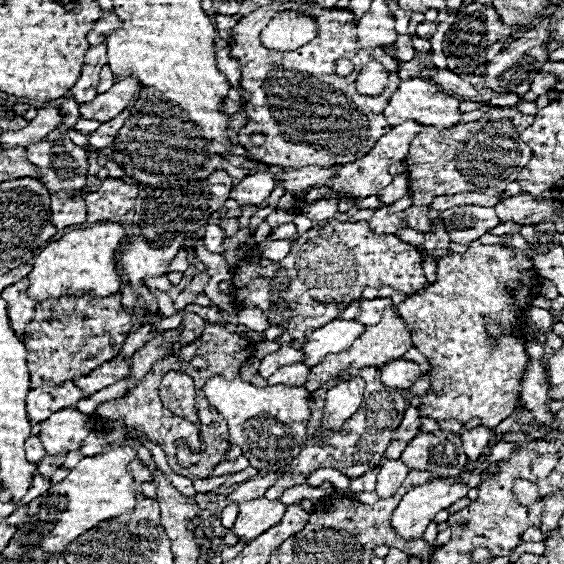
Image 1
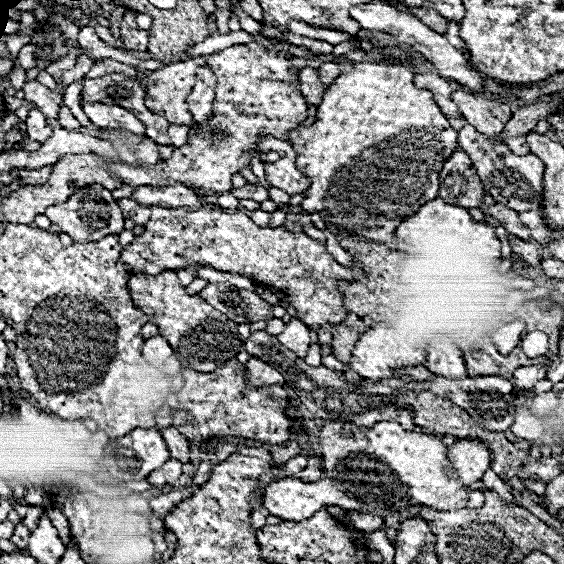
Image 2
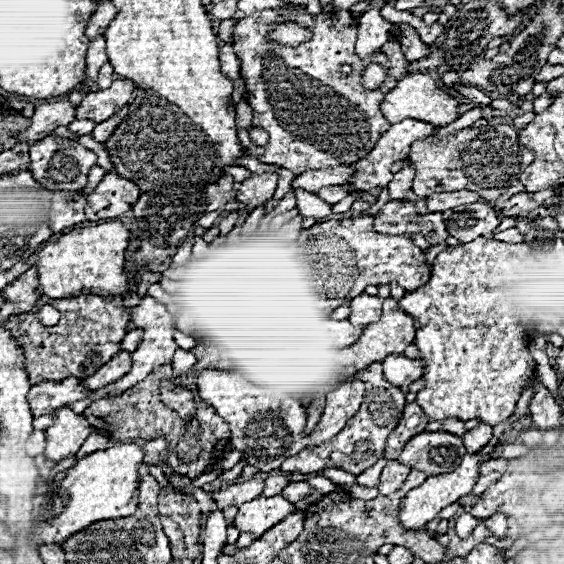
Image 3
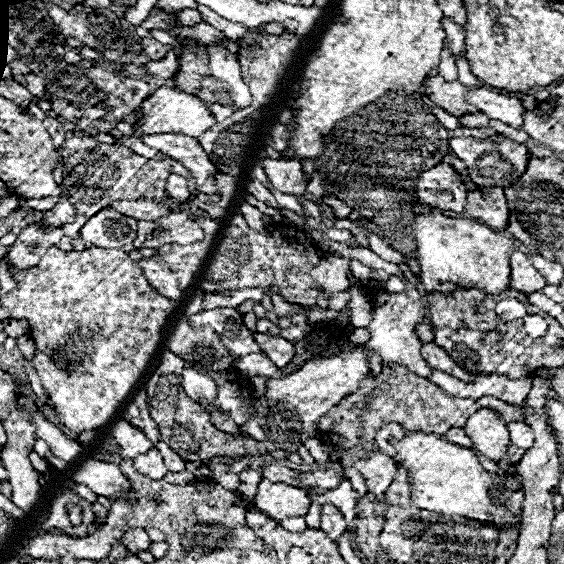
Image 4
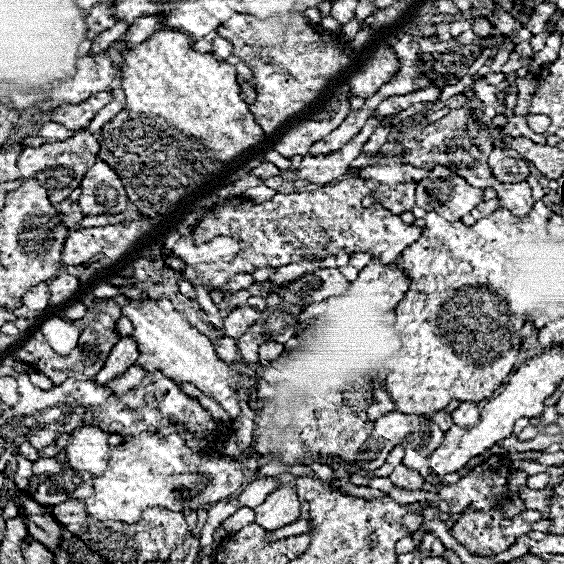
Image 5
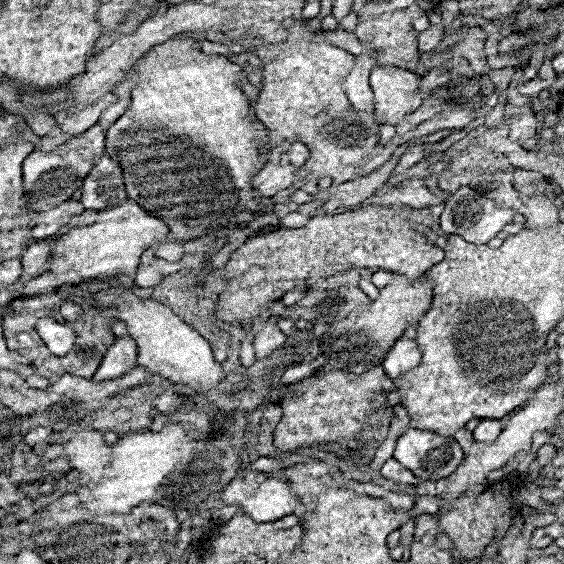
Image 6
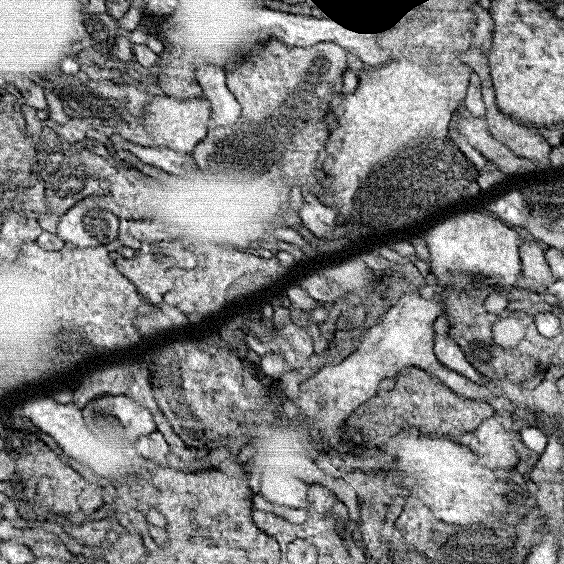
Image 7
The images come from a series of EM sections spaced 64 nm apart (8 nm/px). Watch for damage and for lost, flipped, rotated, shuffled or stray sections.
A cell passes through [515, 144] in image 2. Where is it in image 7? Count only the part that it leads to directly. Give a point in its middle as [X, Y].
[507, 164]

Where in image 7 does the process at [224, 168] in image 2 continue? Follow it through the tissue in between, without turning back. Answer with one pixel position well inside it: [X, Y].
[283, 94]

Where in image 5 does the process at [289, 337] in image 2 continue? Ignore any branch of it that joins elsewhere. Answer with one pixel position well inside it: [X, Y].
[238, 325]

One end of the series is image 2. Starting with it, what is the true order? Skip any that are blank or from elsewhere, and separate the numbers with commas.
2, 6, 5, 7, 4, 3, 1

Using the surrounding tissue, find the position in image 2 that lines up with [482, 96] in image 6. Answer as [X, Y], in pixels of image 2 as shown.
[81, 96]

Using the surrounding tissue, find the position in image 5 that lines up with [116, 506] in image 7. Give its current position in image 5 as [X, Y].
[443, 540]

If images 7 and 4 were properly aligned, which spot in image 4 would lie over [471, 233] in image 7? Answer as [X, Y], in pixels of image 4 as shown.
[458, 238]

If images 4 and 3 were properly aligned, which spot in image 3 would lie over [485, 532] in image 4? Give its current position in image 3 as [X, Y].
[72, 536]

